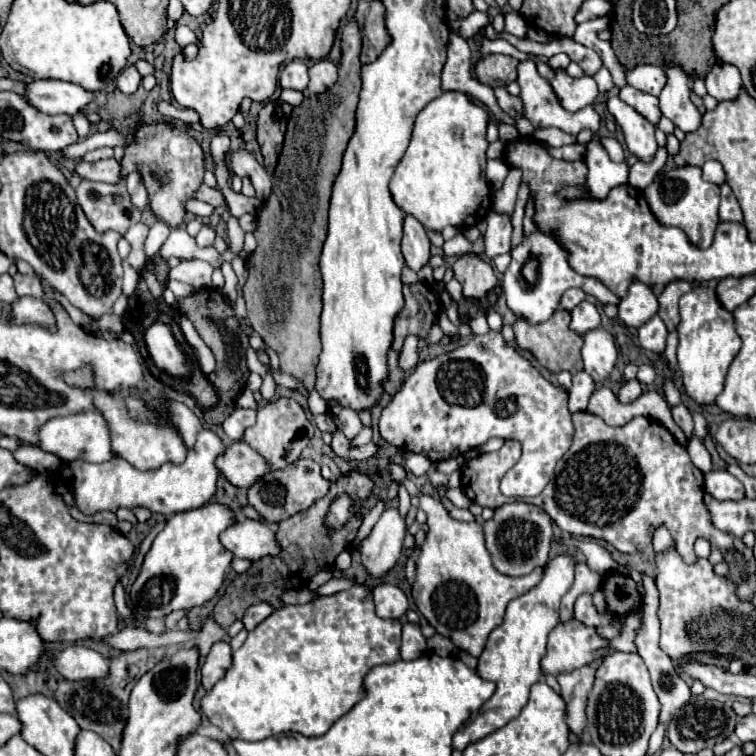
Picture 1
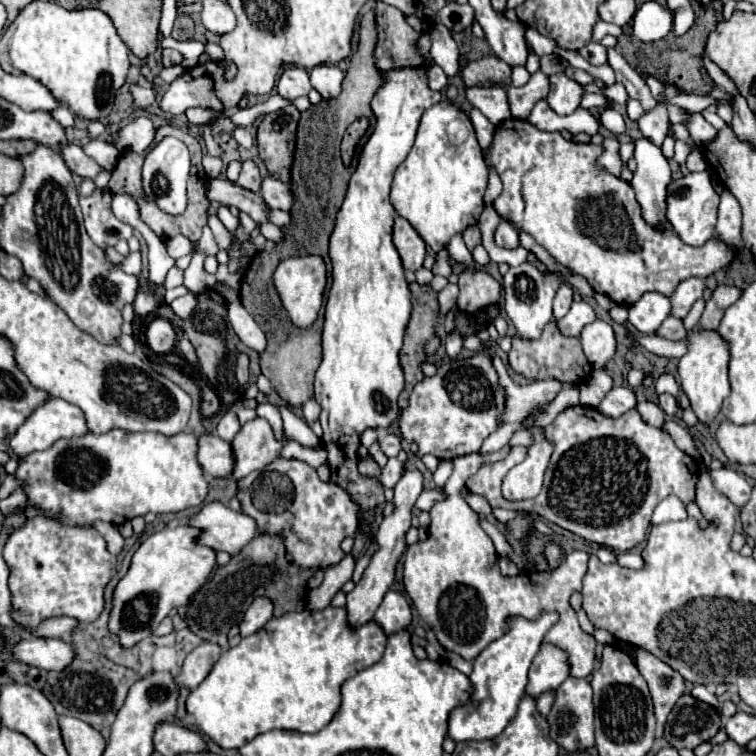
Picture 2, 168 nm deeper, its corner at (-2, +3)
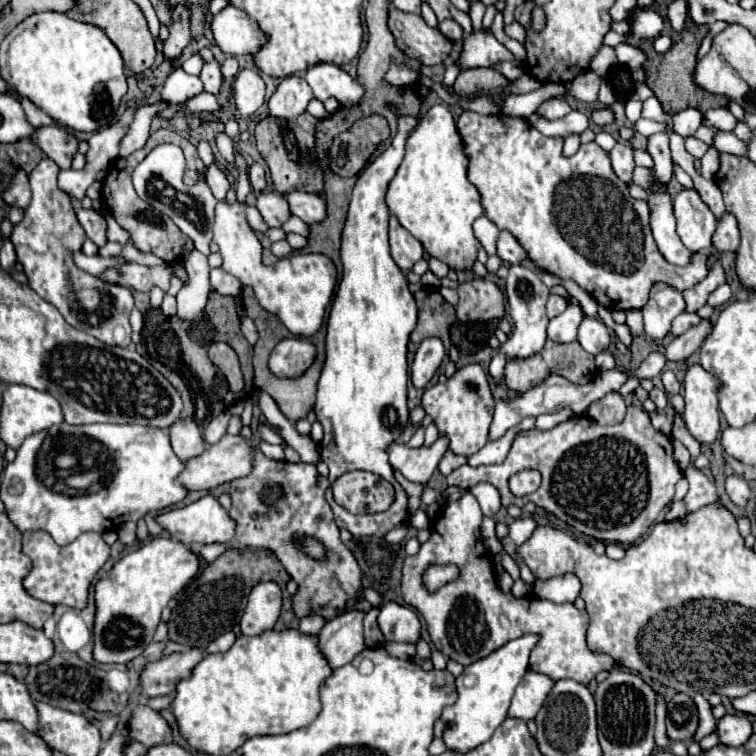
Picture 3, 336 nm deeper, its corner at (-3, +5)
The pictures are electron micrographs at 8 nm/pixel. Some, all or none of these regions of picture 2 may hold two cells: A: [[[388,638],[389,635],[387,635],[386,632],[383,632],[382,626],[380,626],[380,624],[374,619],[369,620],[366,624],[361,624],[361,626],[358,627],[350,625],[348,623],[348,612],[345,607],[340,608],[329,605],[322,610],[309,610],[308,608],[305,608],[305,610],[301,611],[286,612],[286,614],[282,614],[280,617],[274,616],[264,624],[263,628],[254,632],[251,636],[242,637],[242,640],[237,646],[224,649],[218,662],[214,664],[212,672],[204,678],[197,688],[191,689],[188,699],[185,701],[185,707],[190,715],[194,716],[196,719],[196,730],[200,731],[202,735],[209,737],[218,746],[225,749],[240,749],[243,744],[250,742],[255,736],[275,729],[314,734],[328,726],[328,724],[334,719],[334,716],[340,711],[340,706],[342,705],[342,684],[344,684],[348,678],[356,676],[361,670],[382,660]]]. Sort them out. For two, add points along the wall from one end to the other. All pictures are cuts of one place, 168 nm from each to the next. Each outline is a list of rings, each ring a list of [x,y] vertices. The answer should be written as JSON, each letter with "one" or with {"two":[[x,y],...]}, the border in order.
{"A":"one"}

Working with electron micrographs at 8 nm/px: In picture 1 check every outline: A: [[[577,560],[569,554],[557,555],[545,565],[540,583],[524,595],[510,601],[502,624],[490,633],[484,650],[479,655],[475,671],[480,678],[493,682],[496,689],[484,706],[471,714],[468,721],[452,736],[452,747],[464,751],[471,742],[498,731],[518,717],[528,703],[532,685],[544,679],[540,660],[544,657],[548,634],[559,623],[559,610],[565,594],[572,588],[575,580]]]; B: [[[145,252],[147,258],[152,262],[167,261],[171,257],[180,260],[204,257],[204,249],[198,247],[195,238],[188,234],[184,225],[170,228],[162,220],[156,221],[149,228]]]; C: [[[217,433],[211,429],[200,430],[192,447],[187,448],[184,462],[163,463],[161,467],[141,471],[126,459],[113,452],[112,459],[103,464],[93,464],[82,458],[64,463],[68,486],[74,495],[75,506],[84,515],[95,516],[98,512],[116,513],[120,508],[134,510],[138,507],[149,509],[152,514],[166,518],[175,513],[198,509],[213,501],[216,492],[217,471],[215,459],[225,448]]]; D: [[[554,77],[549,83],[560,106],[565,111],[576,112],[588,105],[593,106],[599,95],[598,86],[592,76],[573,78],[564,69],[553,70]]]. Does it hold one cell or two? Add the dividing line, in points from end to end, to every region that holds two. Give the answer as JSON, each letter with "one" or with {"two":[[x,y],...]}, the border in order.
{"A":"one","B":{"two":[[171,228],[164,242],[150,259]]},"C":"one","D":"one"}

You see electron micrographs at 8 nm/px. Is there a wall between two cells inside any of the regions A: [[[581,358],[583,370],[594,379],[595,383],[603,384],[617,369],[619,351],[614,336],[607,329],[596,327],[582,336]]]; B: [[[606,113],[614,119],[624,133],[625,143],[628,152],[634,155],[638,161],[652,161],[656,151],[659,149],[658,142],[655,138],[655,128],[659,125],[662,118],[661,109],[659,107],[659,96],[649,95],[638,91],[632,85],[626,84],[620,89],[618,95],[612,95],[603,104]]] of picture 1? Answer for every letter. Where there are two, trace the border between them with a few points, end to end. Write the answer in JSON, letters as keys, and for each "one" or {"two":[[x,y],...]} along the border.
{"A":"one","B":{"two":[[618,95],[623,102],[635,108],[654,128]]}}

